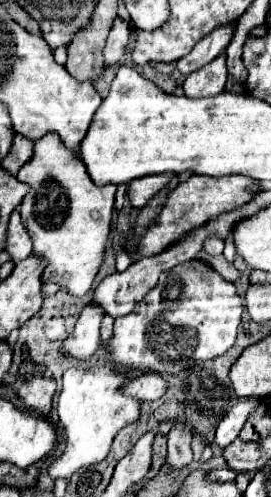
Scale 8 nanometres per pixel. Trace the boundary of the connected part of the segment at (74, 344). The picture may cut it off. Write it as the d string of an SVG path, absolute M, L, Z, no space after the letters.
M93 303L87 305L77 319L75 331L65 339L65 343L61 343L61 349L77 361L89 361L101 347L99 325L103 315L105 311L101 311L101 307L93 307Z

